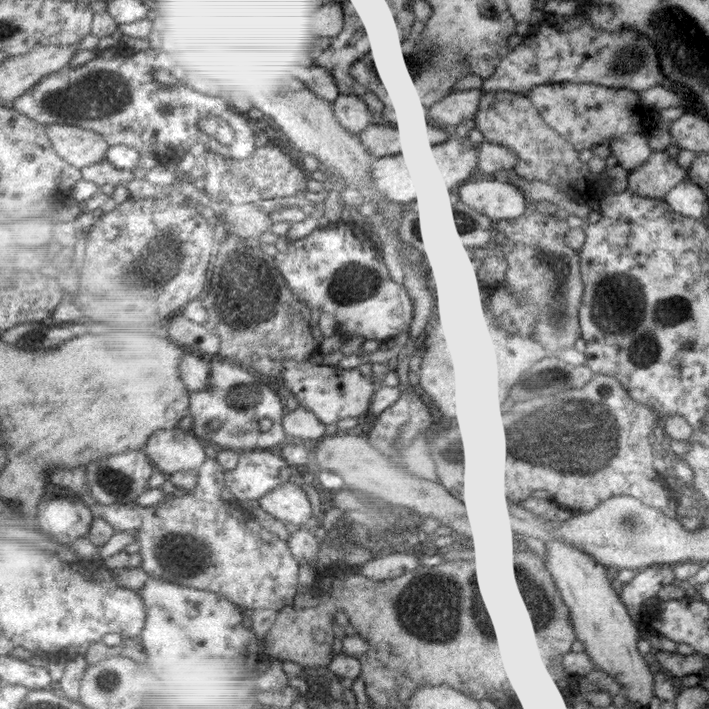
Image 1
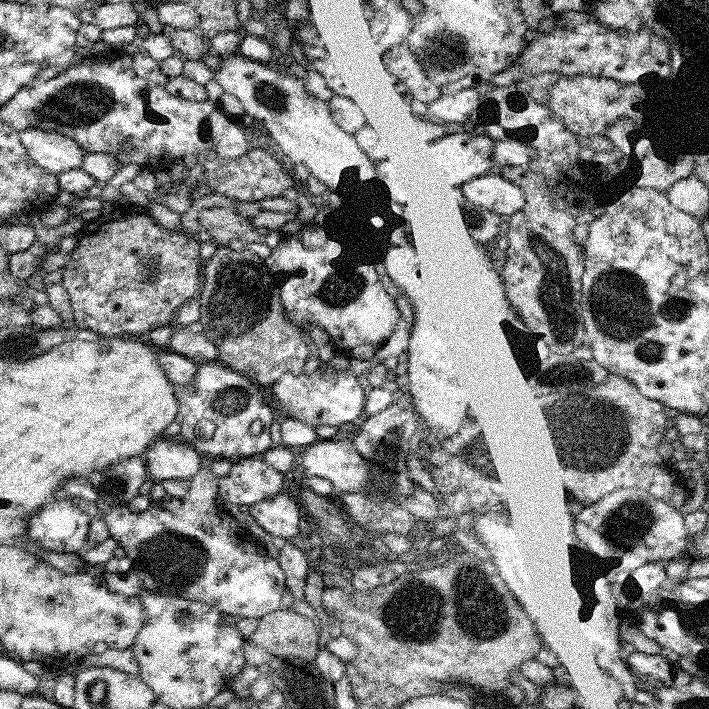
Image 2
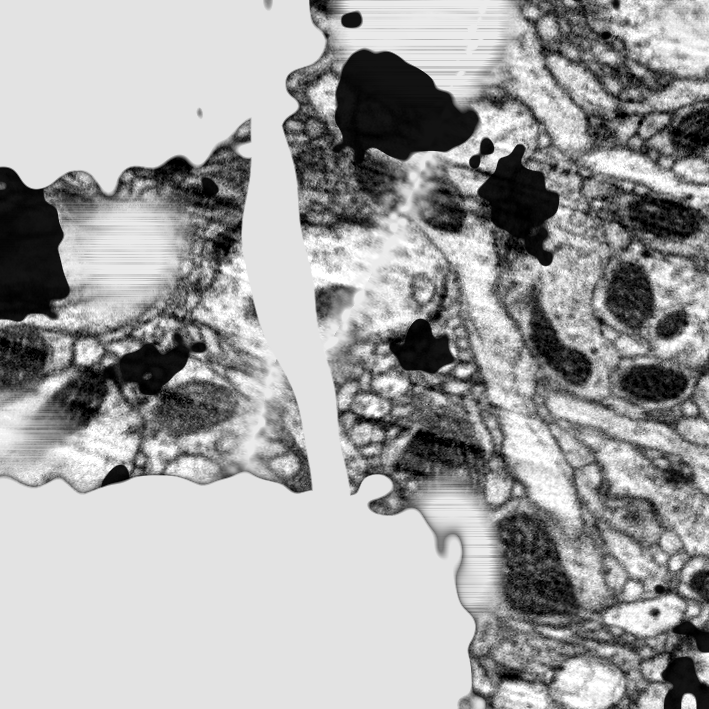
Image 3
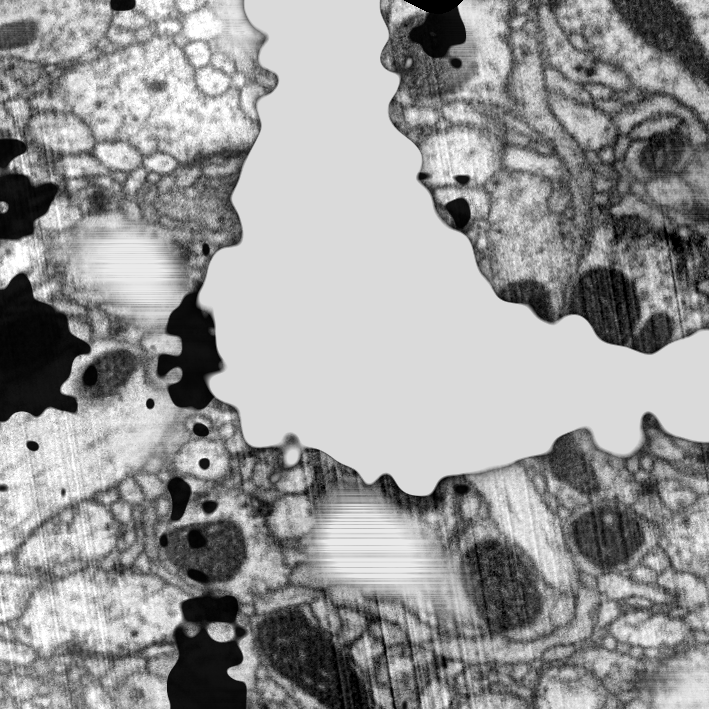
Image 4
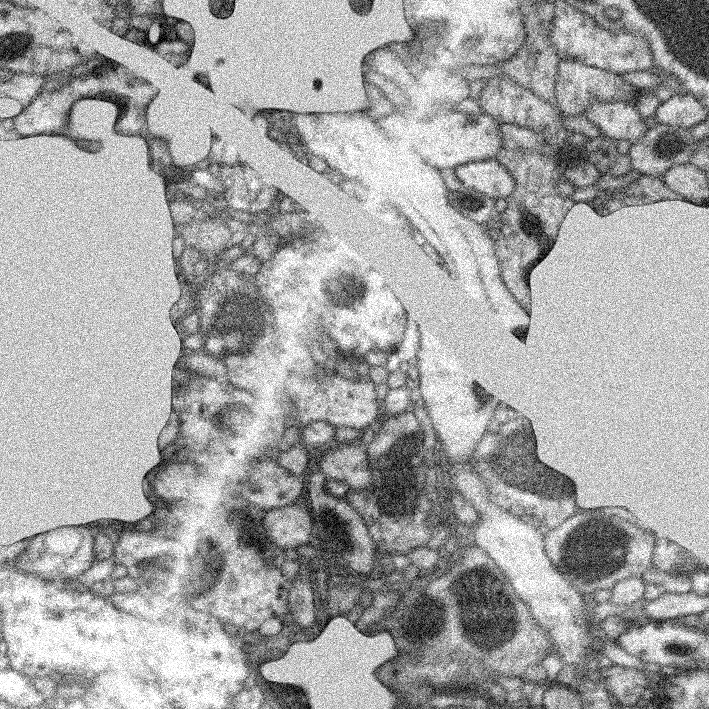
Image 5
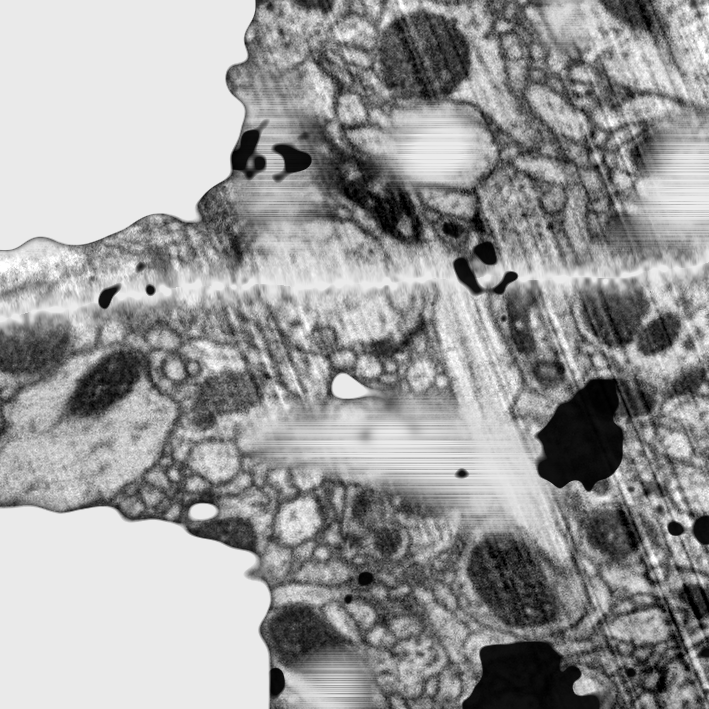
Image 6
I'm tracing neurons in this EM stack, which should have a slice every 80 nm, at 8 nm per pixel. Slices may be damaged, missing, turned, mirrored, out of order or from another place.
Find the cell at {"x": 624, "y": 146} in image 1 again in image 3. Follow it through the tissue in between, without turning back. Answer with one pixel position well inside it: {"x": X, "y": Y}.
{"x": 577, "y": 80}

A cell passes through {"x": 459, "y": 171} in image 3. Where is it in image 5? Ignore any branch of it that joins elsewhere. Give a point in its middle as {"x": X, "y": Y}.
{"x": 492, "y": 179}

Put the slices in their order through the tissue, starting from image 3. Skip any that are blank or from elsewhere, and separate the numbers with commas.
3, 6, 4, 5, 2, 1

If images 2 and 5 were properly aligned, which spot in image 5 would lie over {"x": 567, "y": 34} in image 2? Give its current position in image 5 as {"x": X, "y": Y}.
{"x": 561, "y": 22}

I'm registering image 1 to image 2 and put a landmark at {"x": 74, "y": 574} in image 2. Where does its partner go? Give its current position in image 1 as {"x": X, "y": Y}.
{"x": 80, "y": 570}

